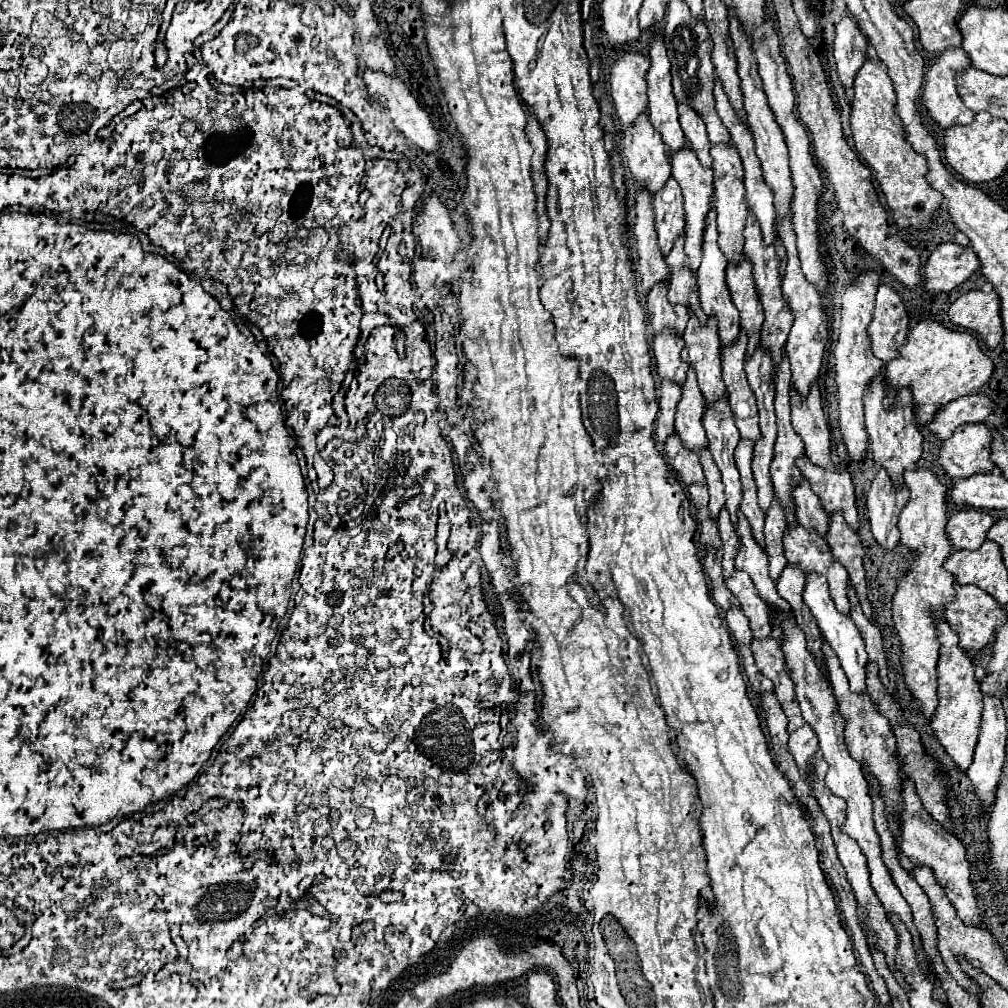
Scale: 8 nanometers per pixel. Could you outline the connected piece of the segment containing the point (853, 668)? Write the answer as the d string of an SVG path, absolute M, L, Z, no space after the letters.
M809 575L807 577L807 583L805 583L805 591L803 591L803 599L807 603L807 607L811 609L813 617L817 619L817 625L825 637L825 641L831 645L831 649L837 653L837 659L841 663L841 669L845 671L845 675L849 677L849 685L851 685L851 691L855 693L863 693L865 691L865 679L867 679L867 671L865 671L865 665L867 665L867 651L865 651L865 643L855 627L855 623L841 615L829 595L829 589L827 589L827 583L821 579L821 575Z

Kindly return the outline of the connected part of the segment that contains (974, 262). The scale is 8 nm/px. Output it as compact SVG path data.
M957 243L939 245L925 265L925 289L931 293L951 291L979 269L979 259L969 247Z

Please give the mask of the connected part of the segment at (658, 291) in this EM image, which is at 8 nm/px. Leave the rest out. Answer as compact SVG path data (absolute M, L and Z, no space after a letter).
M655 287L653 291L649 291L647 313L653 337L665 327L673 327L679 335L683 335L689 321L689 311L685 311L685 307L671 307L671 303L667 301L667 287Z

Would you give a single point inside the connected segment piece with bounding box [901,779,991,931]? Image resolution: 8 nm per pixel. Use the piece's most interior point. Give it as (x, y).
(923, 840)

